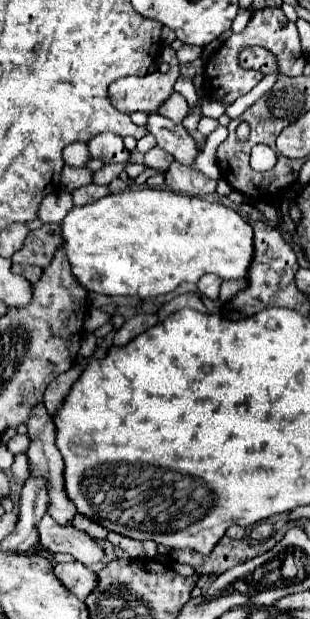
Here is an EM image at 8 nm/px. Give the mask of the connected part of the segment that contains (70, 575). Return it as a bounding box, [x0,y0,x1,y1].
[53,563,95,599]

